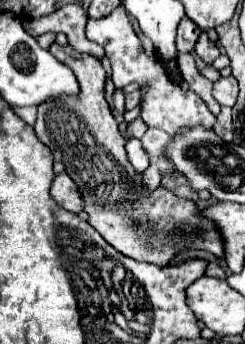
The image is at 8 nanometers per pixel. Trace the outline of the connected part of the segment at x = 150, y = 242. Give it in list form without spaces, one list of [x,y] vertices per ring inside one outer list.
[[[53,44],[49,52],[75,72],[81,92],[79,98],[43,102],[43,106],[37,108],[35,132],[53,152],[53,158],[65,164],[65,172],[77,184],[85,202],[87,222],[115,250],[137,262],[167,266],[181,248],[207,250],[217,258],[223,258],[223,236],[217,224],[201,214],[197,202],[179,198],[163,186],[149,192],[143,184],[143,176],[129,164],[125,152],[127,138],[119,130],[105,100],[105,70],[101,62],[89,54],[73,50],[71,46]]]

